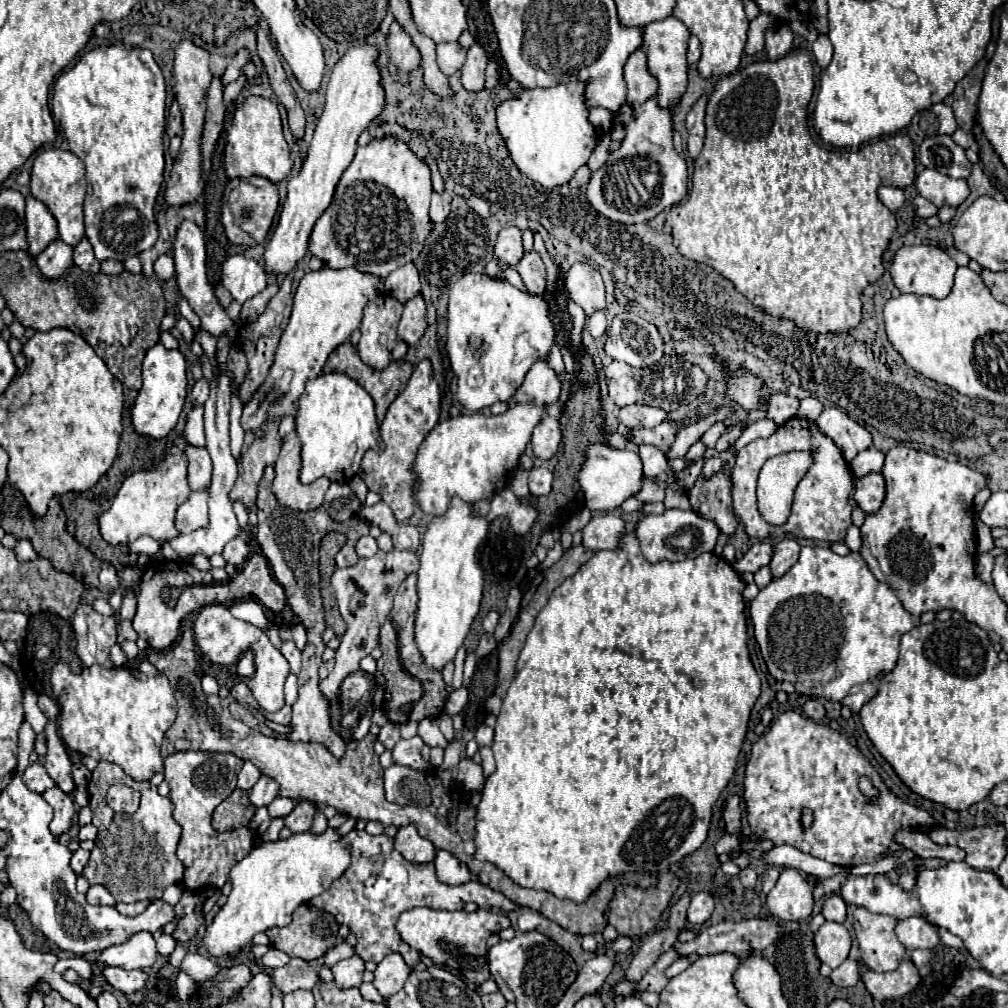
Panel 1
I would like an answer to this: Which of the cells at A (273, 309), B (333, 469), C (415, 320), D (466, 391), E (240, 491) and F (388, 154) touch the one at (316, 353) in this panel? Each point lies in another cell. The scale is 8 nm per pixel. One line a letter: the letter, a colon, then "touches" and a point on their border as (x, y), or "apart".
A: touches (275, 349)
B: touches (303, 392)
C: apart
D: apart
E: touches (267, 422)
F: touches (357, 270)

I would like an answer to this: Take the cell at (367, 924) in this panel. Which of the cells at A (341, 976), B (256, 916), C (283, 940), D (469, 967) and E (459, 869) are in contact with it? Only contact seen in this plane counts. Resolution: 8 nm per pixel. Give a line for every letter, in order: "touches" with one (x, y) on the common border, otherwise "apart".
A: touches (360, 957)
B: touches (342, 874)
C: touches (326, 911)
D: touches (413, 908)
E: touches (448, 884)

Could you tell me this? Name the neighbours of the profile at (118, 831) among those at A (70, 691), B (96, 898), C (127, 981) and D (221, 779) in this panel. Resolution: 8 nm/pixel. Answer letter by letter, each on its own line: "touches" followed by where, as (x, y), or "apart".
A: touches (123, 771)
B: touches (107, 889)
C: apart
D: touches (179, 839)

